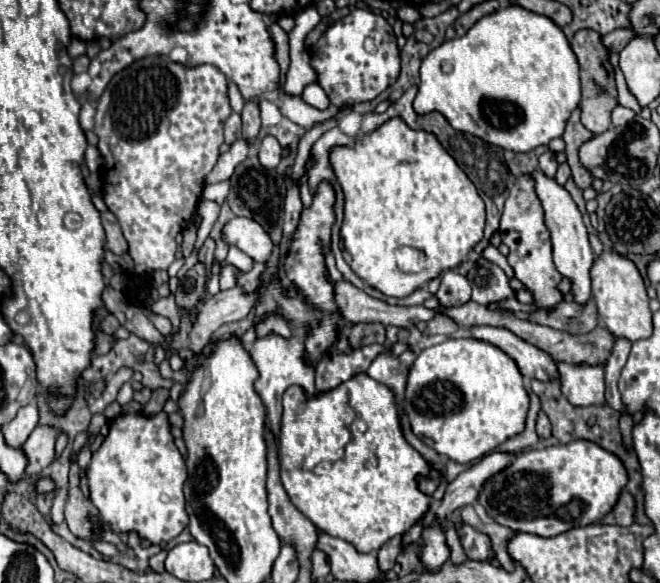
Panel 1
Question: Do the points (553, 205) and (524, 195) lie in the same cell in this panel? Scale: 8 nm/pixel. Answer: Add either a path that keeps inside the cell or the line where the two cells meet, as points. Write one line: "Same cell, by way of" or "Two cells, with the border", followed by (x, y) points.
Two cells, with the border (530, 175), (532, 180), (534, 180), (536, 196), (540, 199), (545, 212), (544, 224), (548, 232), (550, 232), (553, 261), (558, 272), (563, 277)

